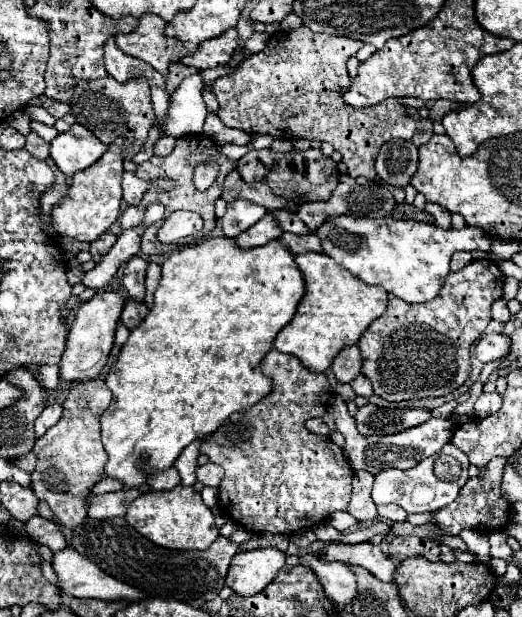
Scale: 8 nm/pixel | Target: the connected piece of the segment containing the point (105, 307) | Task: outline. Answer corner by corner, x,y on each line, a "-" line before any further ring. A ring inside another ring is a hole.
100,291
100,293
104,293
104,297
94,295
88,303
80,305
76,319
72,321
72,327
66,339
66,351
60,361
60,377
64,381
88,381
98,377
114,347
116,325
120,321
120,313
124,309
126,299
112,291

